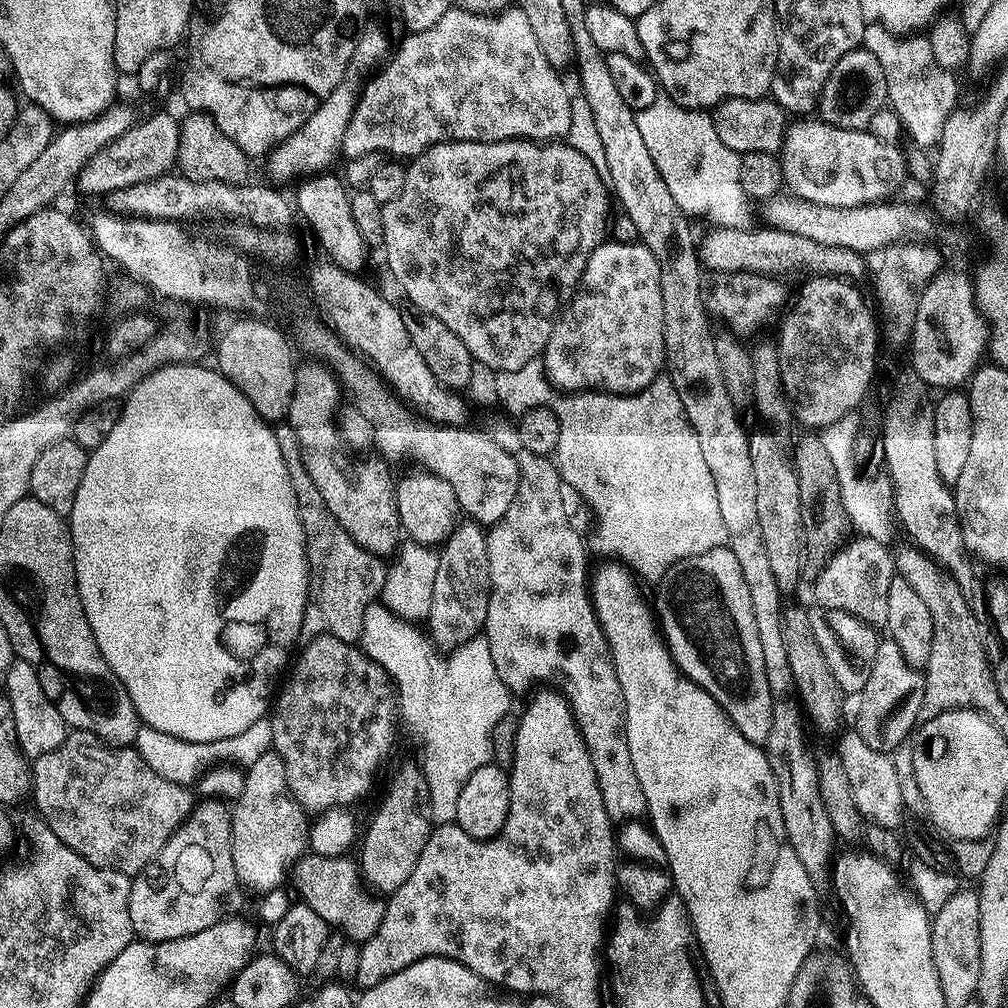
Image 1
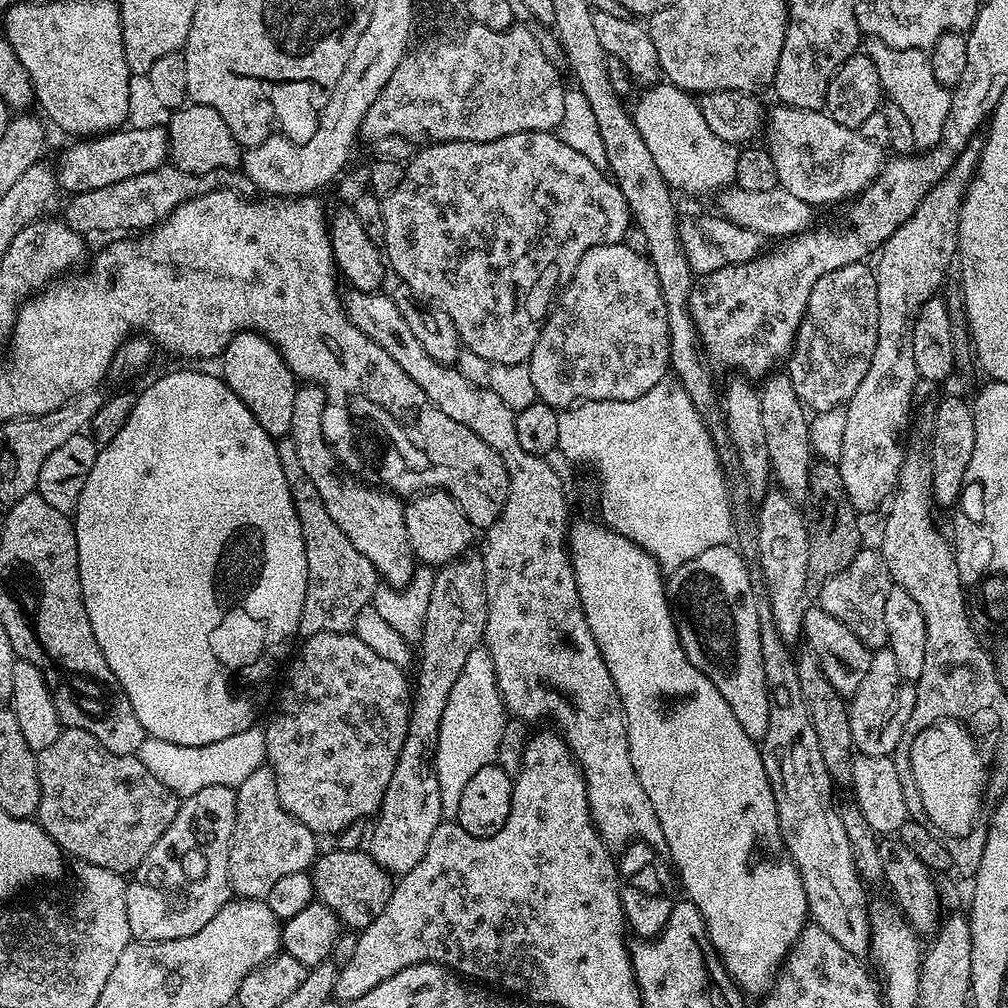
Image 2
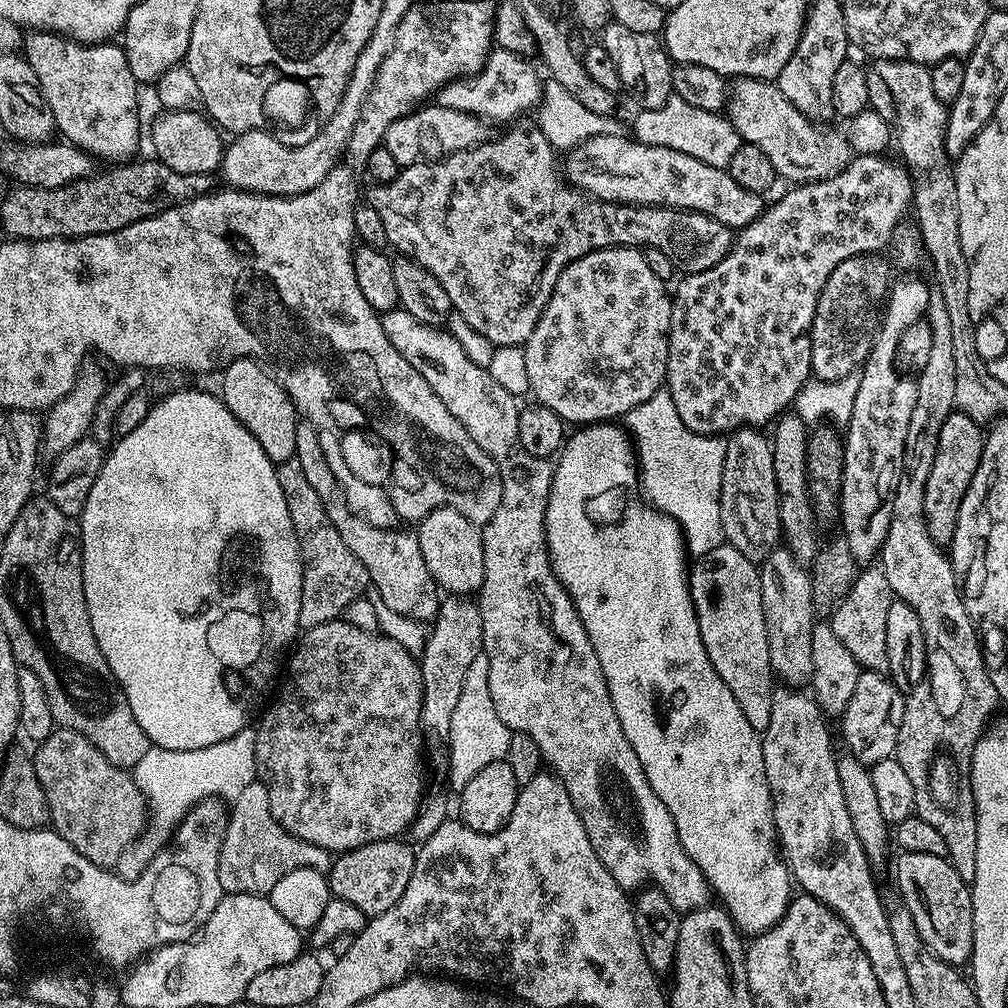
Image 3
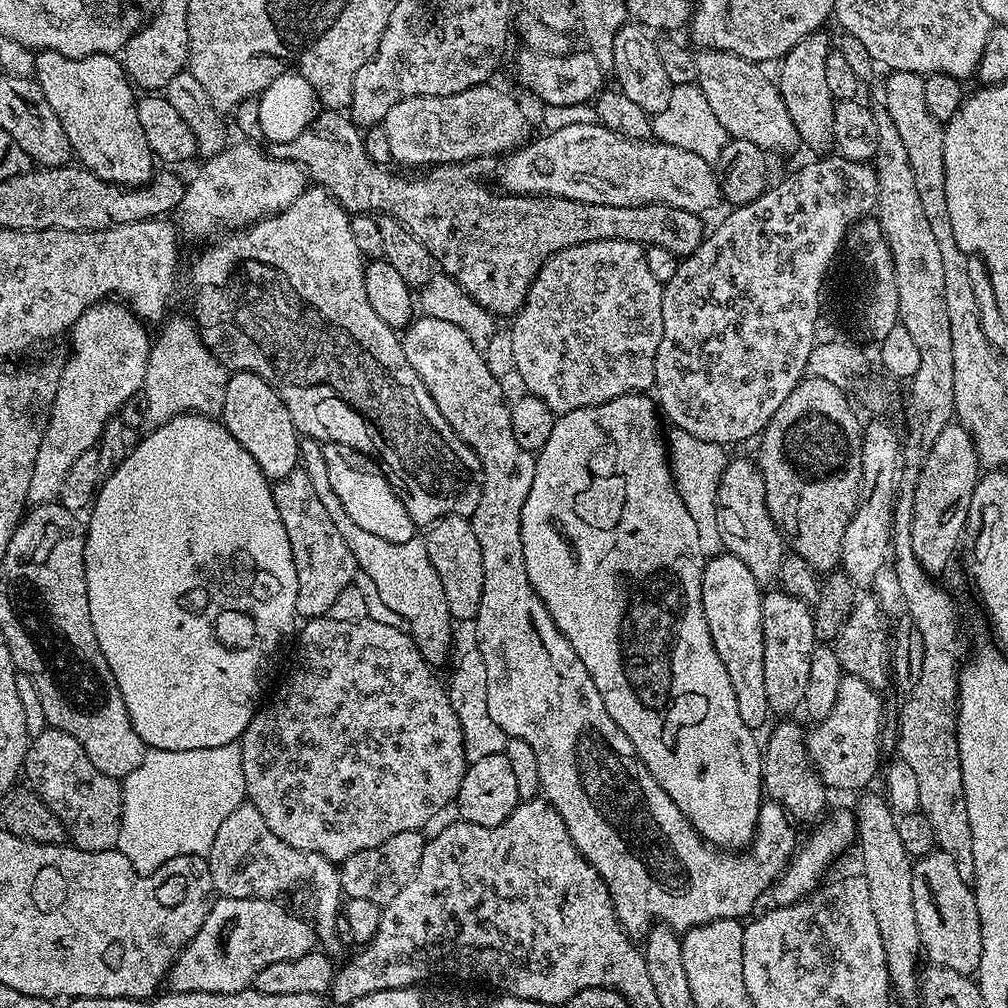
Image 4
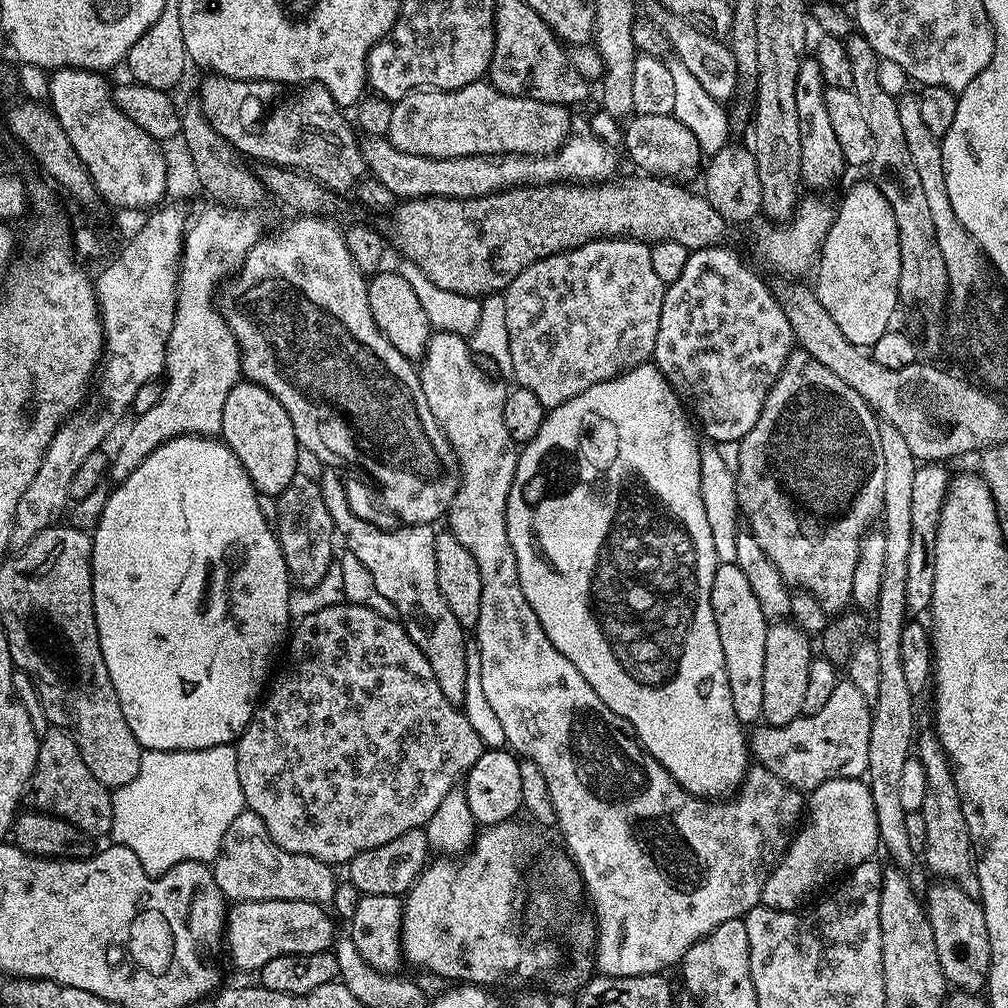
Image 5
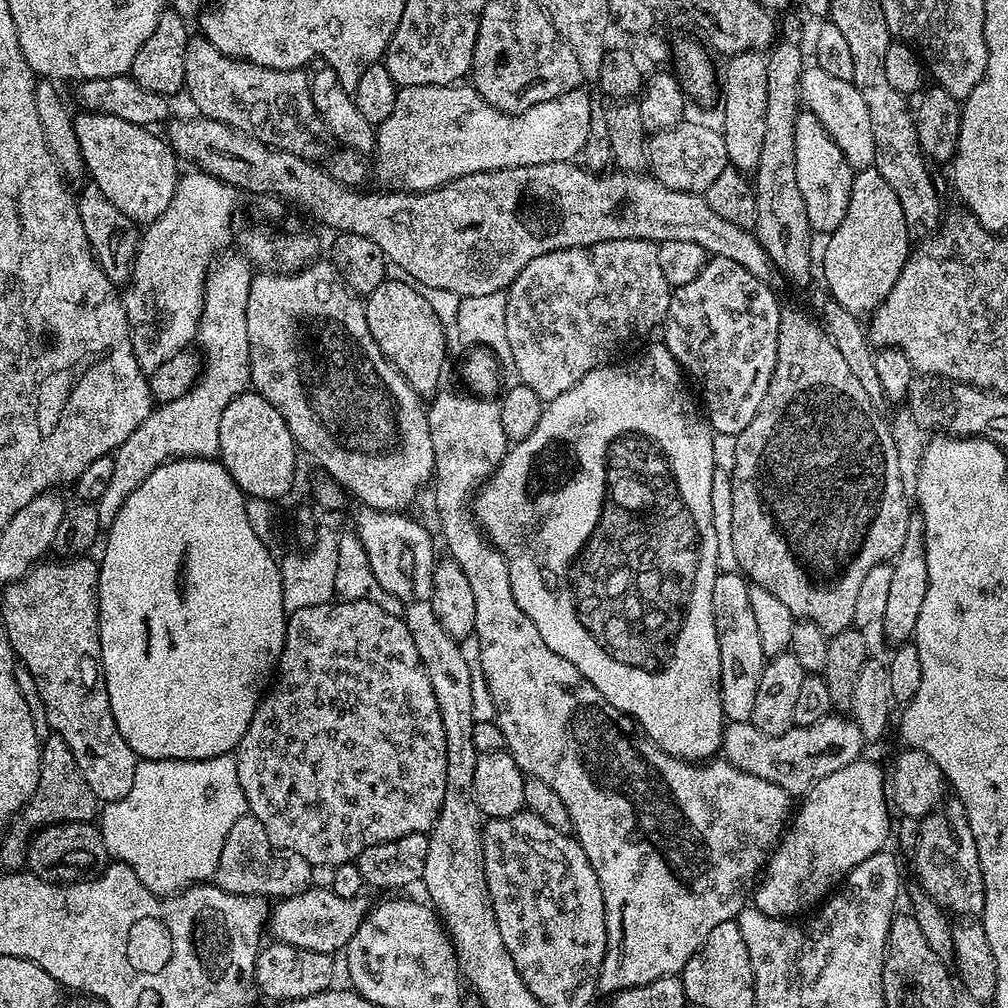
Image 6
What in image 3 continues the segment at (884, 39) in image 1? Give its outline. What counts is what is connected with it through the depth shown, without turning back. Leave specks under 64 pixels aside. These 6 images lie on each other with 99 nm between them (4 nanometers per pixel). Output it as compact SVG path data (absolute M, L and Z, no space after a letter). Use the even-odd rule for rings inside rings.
M877 59L874 70L879 76L886 78L886 86L894 98L894 148L900 151L899 159L912 170L934 167L946 156L944 135L948 125L948 109L942 102L938 102L934 95L930 83L931 67L909 60Z

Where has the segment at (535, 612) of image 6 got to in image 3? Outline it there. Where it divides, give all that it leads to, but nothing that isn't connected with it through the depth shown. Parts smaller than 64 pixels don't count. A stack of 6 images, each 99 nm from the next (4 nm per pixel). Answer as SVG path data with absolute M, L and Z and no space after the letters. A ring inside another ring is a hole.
M616 422L585 424L577 427L576 432L567 437L564 447L560 449L554 460L552 485L546 502L546 518L544 519L544 537L548 543L548 557L552 563L558 582L568 591L574 606L578 610L578 618L582 618L582 626L594 646L594 654L598 654L598 662L602 666L602 674L606 678L606 686L610 694L610 702L616 711L618 722L630 742L634 746L634 754L638 754L638 762L642 762L642 770L654 786L654 794L662 798L666 810L670 810L670 818L674 818L674 826L686 854L702 870L709 889L720 895L719 903L731 917L737 929L744 934L759 934L770 930L786 914L788 904L794 895L794 881L790 868L778 851L776 823L772 817L772 795L766 782L766 762L762 758L764 745L761 733L746 722L746 714L742 714L742 706L738 706L738 698L730 694L730 686L722 682L718 670L710 662L704 649L700 627L697 624L696 607L688 589L689 557L684 547L684 534L676 520L665 512L649 506L638 495L638 465L634 445L625 429L619 428Z

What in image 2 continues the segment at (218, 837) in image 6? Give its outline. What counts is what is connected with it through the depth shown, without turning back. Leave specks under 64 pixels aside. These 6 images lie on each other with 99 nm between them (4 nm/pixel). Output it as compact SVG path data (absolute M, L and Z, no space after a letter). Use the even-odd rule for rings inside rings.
M253 726L234 734L230 738L222 738L222 742L210 742L206 746L178 746L174 742L166 742L162 738L148 736L142 742L138 753L142 766L158 778L171 792L183 798L202 790L202 786L226 786L239 788L254 770L265 767L266 734L264 728Z

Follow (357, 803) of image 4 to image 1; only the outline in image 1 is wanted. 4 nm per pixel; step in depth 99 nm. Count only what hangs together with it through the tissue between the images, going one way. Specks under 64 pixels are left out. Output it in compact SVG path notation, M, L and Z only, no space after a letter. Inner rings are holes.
M318 634L313 640L307 641L303 645L305 648L299 649L298 655L294 660L294 667L291 669L292 677L288 680L288 685L279 689L278 695L274 700L274 707L270 712L274 738L272 746L276 753L286 762L286 780L288 790L292 797L296 799L309 813L319 814L327 812L330 808L343 808L352 805L354 800L360 799L364 791L372 784L372 775L379 768L380 763L388 756L388 751L392 748L392 743L396 740L396 724L398 728L398 705L394 695L394 689L384 671L377 667L372 660L364 655L359 647L353 646L349 641L339 640L331 634Z

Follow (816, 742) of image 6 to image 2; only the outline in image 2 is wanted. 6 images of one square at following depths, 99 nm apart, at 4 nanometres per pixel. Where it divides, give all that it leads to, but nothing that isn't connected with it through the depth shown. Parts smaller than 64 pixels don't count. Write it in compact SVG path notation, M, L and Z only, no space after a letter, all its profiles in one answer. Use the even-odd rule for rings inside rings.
M888 647L875 649L870 671L848 705L855 751L861 756L892 756L898 742L905 739L904 727L914 710L915 701L916 685L913 681L902 678L891 650Z

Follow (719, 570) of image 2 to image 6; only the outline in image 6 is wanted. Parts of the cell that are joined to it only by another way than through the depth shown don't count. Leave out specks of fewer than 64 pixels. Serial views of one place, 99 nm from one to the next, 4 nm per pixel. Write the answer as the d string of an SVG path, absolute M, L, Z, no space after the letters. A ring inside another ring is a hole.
M739 571L720 572L714 578L712 609L714 626L718 634L720 655L720 693L722 710L728 722L749 722L754 714L754 694L758 690L760 675L766 663L762 638L758 638L758 625L754 610L750 610L749 581Z

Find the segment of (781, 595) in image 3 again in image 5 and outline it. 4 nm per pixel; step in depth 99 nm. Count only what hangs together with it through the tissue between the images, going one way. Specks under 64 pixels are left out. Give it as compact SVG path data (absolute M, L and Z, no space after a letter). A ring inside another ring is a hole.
M781 618L769 623L766 630L766 662L762 666L762 720L765 725L784 728L801 716L813 659L813 641L791 619Z

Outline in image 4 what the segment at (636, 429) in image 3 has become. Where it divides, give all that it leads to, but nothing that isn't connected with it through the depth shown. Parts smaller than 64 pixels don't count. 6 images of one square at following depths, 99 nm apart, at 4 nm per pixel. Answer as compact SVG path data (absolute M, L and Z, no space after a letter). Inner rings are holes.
M676 430L673 433L672 440L670 436L670 467L676 488L698 526L700 545L705 557L721 555L724 552L724 543L716 513L716 491L730 459L729 453L724 453L727 451L723 444L702 442L702 438L694 438L689 432Z

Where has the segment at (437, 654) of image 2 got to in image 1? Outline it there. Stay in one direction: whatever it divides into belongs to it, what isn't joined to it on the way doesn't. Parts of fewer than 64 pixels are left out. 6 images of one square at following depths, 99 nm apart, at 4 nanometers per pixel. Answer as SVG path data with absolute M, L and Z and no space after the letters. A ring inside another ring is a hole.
M465 519L463 522L457 523L455 530L451 532L448 539L444 541L442 547L439 549L439 566L437 567L436 574L434 576L434 591L432 593L430 610L426 617L426 624L429 628L430 635L433 641L442 644L442 642L448 643L448 646L459 646L464 644L466 641L471 640L475 637L484 627L486 620L486 610L489 609L489 590L490 590L490 576L489 576L489 555L486 554L486 542L488 541L485 529L481 525L477 524L476 521ZM402 772L396 775L380 808L373 816L365 836L364 833L362 836L360 844L360 847L362 846L362 854L358 856L358 866L361 870L361 877L367 884L367 887L369 888L370 886L376 891L382 892L384 896L389 896L396 892L403 882L406 882L411 871L414 870L414 865L418 862L418 856L428 841L431 829L430 822L422 807L421 779L417 775L415 778L410 772Z

